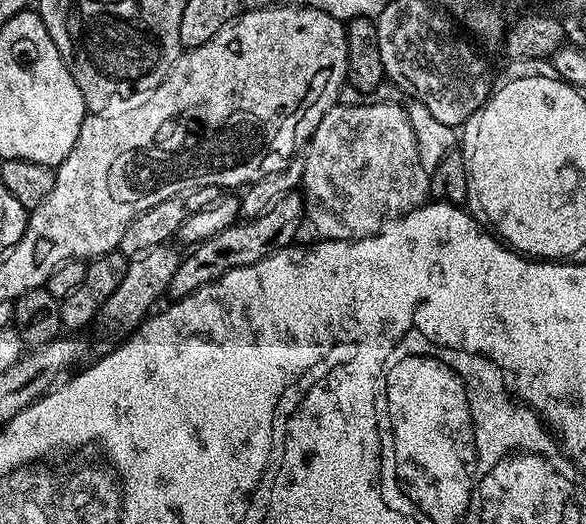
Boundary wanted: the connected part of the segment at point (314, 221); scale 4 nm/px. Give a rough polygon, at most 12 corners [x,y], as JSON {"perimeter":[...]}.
{"perimeter":[[396,101],[331,107],[302,155],[307,226],[365,239],[429,198]]}

